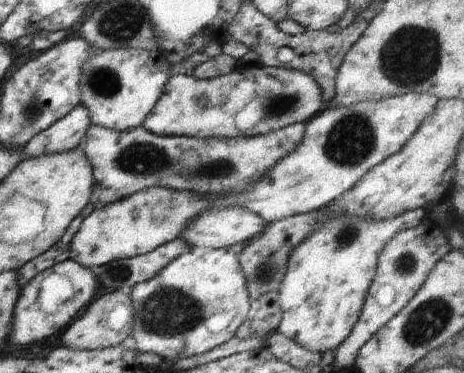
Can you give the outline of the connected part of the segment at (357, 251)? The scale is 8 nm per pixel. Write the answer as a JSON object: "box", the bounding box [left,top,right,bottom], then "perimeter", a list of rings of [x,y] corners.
{"box":[277,207,425,354],"perimeter":[[[325,207],[322,211],[323,221],[319,227],[289,256],[279,289],[282,319],[277,327],[282,335],[319,354],[334,351],[352,333],[375,276],[380,250],[396,233],[420,225],[425,209],[413,209],[380,221],[346,214],[332,216],[325,211]]]}

